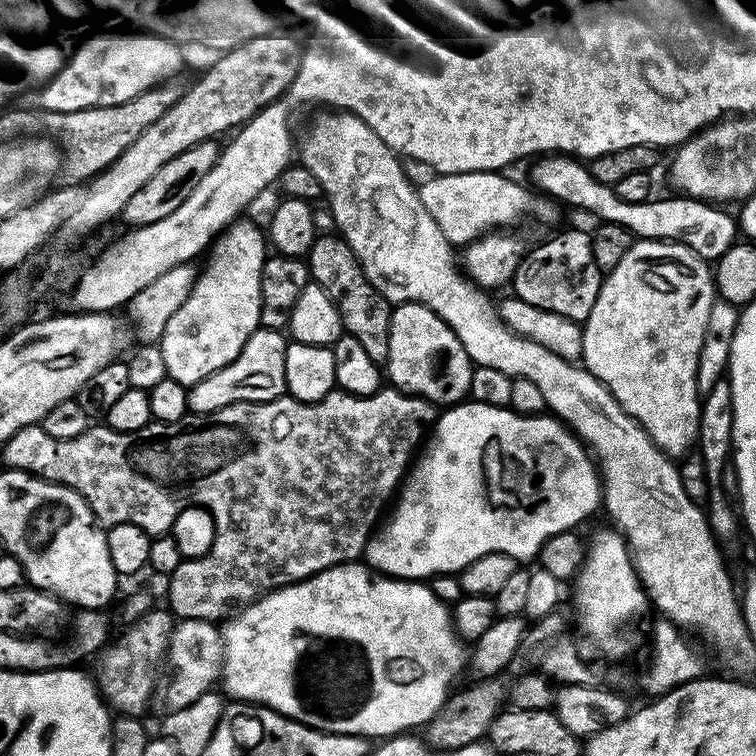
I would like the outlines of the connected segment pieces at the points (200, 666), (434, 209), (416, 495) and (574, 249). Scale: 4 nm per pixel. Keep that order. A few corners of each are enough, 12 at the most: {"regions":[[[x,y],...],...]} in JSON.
{"regions":[[[180,620],[168,640],[169,713],[199,704],[224,671],[215,623]],[[495,172],[436,174],[422,206],[467,246],[553,203]],[[551,414],[437,415],[364,547],[424,582],[539,557],[602,504]],[[572,228],[529,247],[515,299],[583,322],[602,270]]]}

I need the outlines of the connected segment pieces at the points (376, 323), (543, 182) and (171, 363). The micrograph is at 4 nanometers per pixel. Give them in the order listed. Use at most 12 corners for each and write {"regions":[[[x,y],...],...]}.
{"regions":[[[336,234],[312,243],[311,283],[373,364],[390,350],[392,308]],[[544,154],[537,193],[642,240],[715,262],[738,240],[731,211],[704,200],[622,202],[587,163]],[[245,218],[159,338],[167,379],[193,386],[260,327],[266,236]]]}

